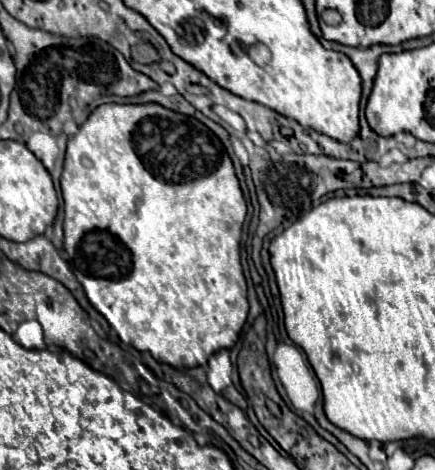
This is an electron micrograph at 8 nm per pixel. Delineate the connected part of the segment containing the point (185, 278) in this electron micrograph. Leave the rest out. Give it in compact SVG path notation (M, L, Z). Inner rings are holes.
M103 104L99 106L87 122L79 128L75 136L67 142L67 156L65 156L65 168L61 174L61 190L63 190L63 202L65 202L65 252L69 256L69 266L77 280L81 282L89 302L107 318L109 326L117 332L121 342L131 344L133 348L141 352L151 352L153 358L161 364L167 364L171 368L195 368L205 366L209 356L231 348L245 324L249 304L247 304L247 284L243 280L243 268L241 268L241 256L239 256L239 240L241 240L241 226L245 222L247 206L243 192L239 188L239 180L235 176L231 158L227 156L221 140L199 120L171 112L159 104ZM143 202L151 202L151 210L143 208ZM141 218L151 218L163 222L159 230L139 230Z

